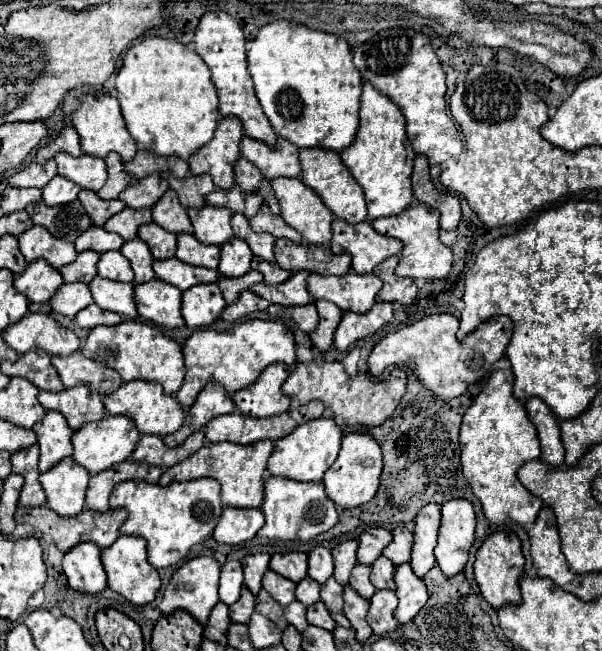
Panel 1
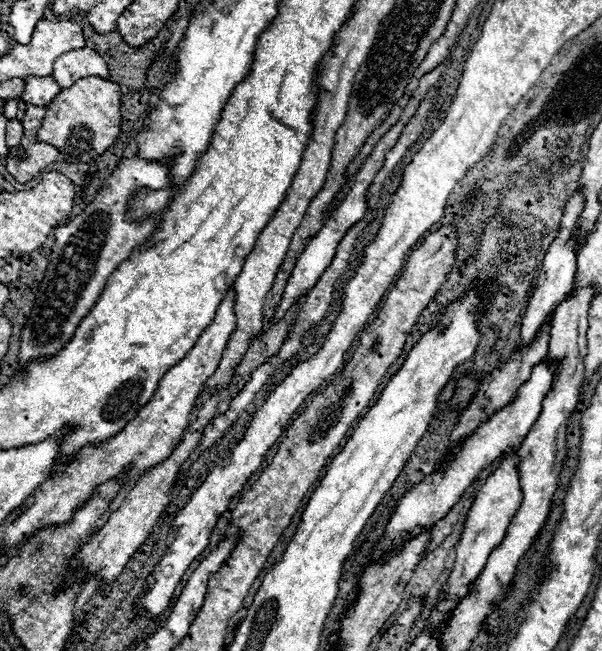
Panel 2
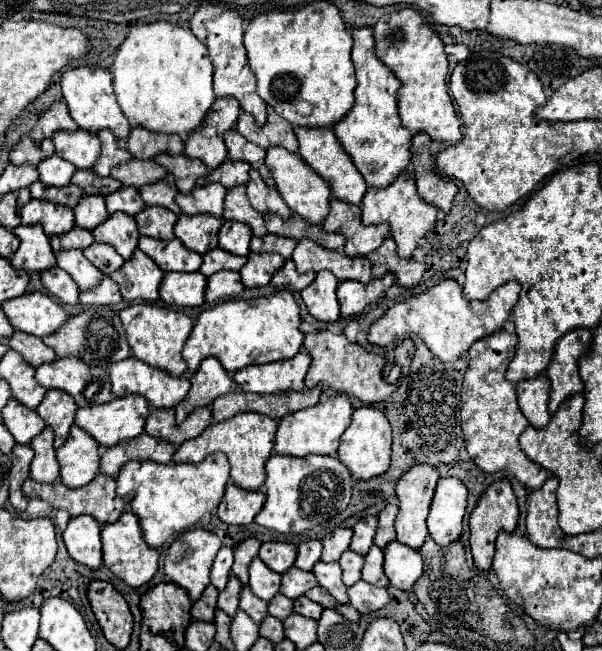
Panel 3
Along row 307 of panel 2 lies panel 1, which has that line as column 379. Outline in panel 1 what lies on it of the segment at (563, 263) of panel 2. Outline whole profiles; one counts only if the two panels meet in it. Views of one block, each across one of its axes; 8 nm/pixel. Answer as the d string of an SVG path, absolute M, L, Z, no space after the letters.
M368 528L360 536L360 548L358 548L358 562L364 566L372 566L380 556L382 550L390 544L392 534L386 528Z

